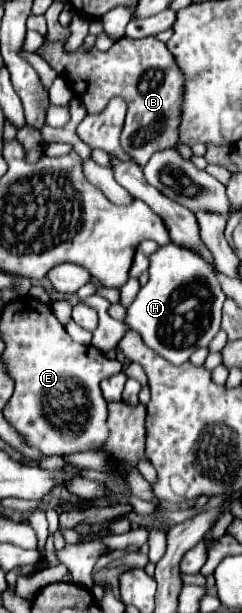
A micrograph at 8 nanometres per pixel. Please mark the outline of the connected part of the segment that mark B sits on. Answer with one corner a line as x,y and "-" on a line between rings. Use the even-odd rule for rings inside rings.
121,37
107,53
101,53
97,49
87,53
83,47
75,53
67,53
63,49
63,43
45,41
45,45
37,53
59,75
65,75
69,79
75,95
85,101
89,113
103,111
109,99
115,95
121,95
127,101
125,153
139,165
145,165
155,151
177,145
185,95
185,75
163,41
155,37

